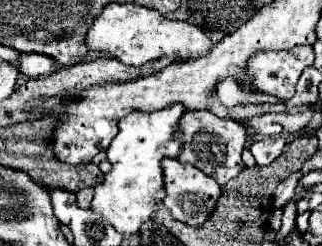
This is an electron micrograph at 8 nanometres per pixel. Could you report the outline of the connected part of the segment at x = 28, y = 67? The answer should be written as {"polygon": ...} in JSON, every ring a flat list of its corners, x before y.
{"polygon":[[21,55,19,59,19,71,27,77,41,77,41,75,51,75,55,71,57,63,51,61,51,57,43,55]]}

